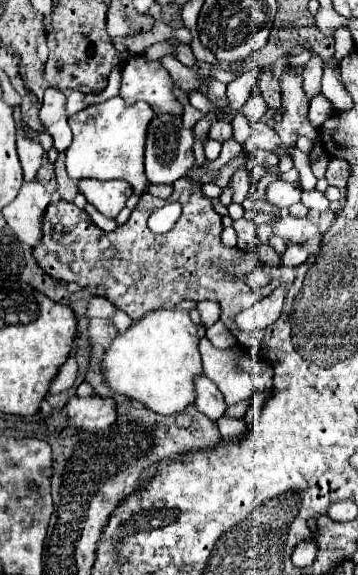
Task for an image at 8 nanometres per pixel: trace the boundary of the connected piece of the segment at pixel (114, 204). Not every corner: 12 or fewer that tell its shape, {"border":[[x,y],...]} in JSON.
{"border":[[79,179],[79,193],[117,217],[131,197],[127,181]]}

